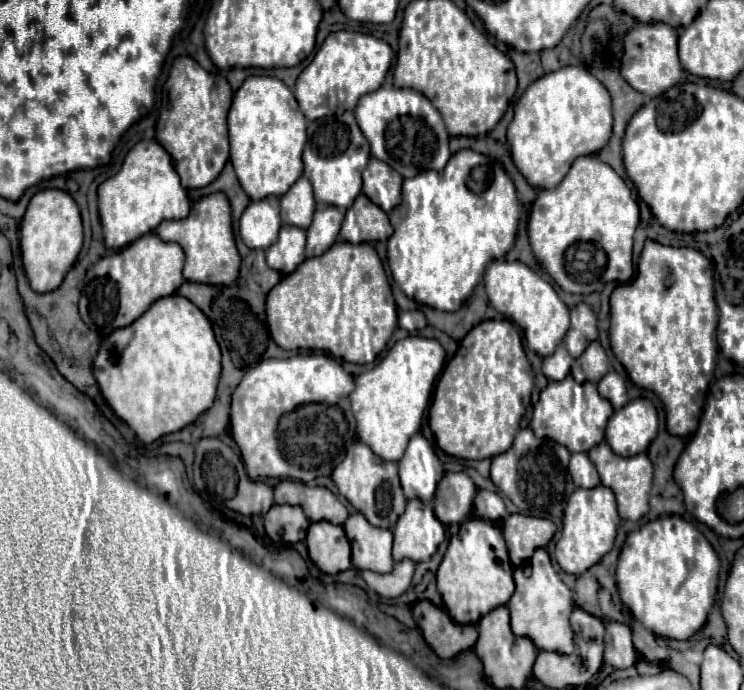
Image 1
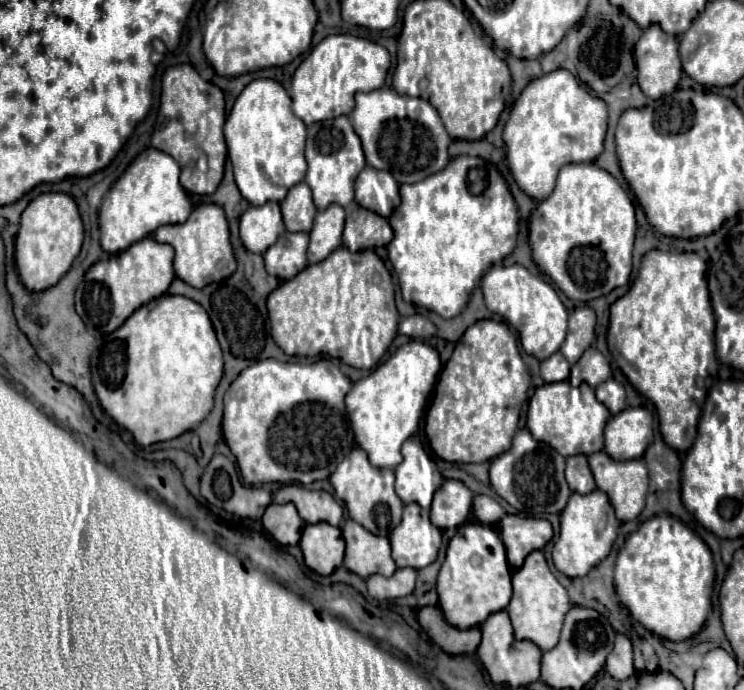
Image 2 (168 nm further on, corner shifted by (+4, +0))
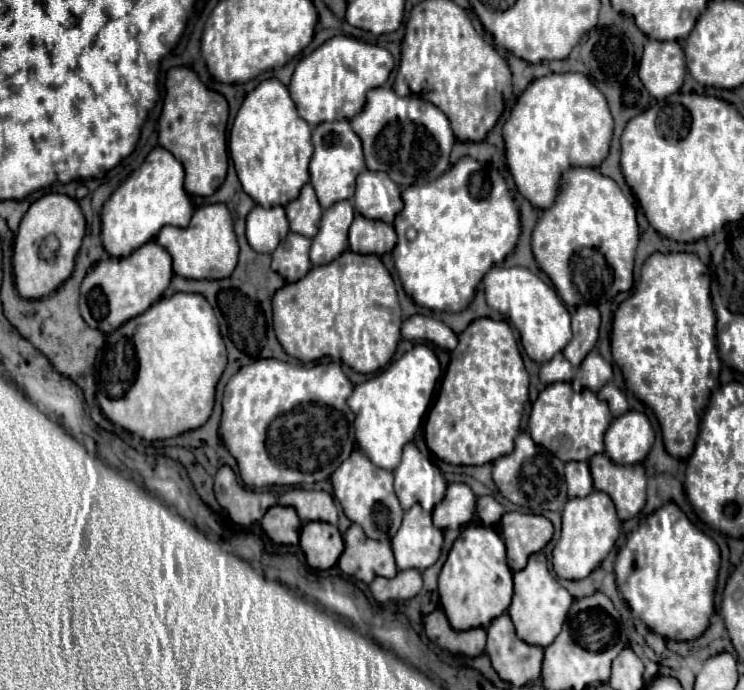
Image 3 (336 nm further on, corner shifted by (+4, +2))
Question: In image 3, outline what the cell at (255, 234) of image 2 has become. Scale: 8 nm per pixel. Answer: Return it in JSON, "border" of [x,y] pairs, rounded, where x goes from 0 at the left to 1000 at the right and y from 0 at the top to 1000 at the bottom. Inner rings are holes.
{"border":[[[344,297],[331,314],[331,343],[341,364],[366,367],[376,346],[387,338],[387,317],[382,300],[349,300]]]}

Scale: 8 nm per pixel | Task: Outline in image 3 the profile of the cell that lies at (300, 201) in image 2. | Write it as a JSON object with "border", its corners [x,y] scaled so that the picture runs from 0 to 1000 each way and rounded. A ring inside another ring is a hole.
{"border":[[[411,265],[406,271],[406,280],[401,288],[395,288],[384,297],[384,312],[390,320],[390,335],[403,338],[409,343],[425,341],[430,312],[433,312],[433,300],[430,300],[425,280],[422,280],[417,265]]]}

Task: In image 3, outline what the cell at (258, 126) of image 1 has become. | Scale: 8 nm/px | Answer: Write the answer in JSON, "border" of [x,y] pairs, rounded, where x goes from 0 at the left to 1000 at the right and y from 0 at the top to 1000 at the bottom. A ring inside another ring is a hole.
{"border":[[[374,114],[352,117],[331,138],[309,190],[309,225],[328,277],[352,300],[382,300],[398,288],[403,271],[417,262],[414,236],[422,219],[417,201],[419,187],[401,167],[384,123]]]}

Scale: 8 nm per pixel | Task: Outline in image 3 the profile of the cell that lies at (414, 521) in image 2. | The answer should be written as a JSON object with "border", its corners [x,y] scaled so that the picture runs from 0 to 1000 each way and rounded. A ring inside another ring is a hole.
{"border":[[[559,729],[551,741],[543,743],[543,755],[527,778],[527,799],[535,825],[575,825],[589,813],[594,787],[594,770],[583,764],[581,746]]]}

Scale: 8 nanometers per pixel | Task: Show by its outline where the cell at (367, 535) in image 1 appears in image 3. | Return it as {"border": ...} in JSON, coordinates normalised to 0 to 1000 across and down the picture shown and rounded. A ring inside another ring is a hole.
{"border":[[[473,761],[465,770],[465,775],[462,775],[462,801],[454,810],[454,822],[465,833],[470,833],[470,836],[476,836],[487,845],[500,845],[503,836],[532,836],[532,830],[535,830],[524,787],[511,787],[511,784],[495,781],[484,761]]]}

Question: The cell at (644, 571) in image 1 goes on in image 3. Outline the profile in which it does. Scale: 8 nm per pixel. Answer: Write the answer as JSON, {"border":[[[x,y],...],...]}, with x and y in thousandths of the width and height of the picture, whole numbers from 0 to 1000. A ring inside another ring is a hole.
{"border":[[[898,726],[895,732],[882,738],[860,758],[855,770],[844,775],[844,784],[831,799],[825,816],[831,857],[844,871],[849,891],[863,897],[879,917],[906,929],[933,929],[949,914],[954,891],[960,888],[960,854],[965,842],[965,828],[968,793],[960,781],[941,770],[906,726]]]}

